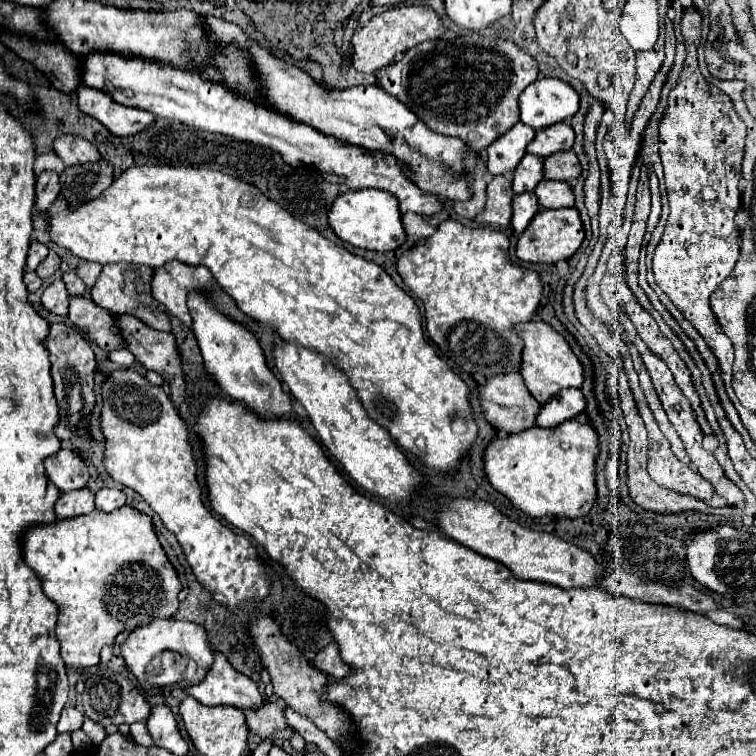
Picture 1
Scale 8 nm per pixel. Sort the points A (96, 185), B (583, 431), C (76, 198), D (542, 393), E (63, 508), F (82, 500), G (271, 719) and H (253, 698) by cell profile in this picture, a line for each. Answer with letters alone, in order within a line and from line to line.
A C
B
D
E F
G
H

